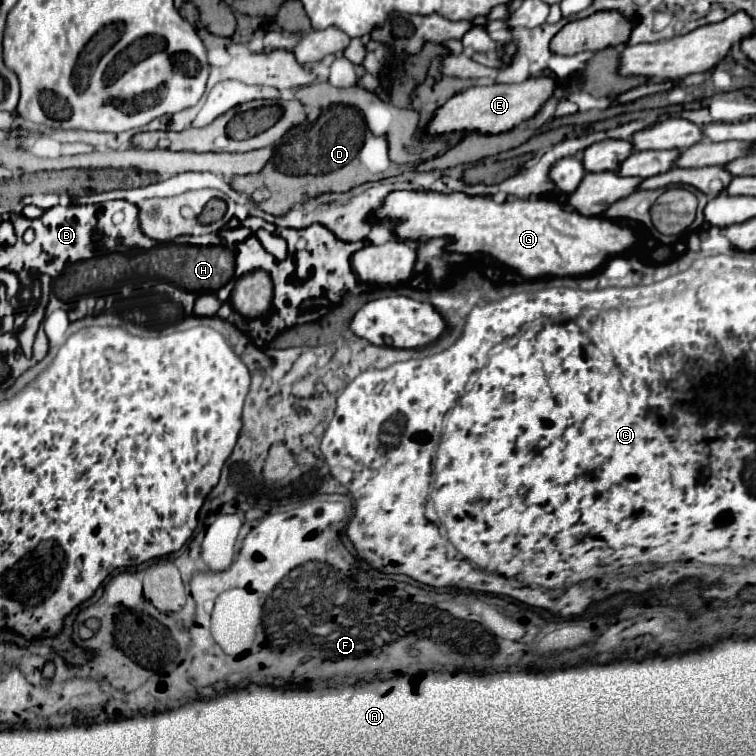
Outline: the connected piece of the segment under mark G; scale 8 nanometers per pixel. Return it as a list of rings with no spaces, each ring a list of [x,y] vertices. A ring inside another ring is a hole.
[[[391,191],[377,209],[369,213],[371,223],[391,223],[393,233],[399,241],[429,241],[435,237],[445,237],[449,243],[447,251],[455,253],[489,253],[503,265],[519,271],[529,279],[543,277],[575,277],[595,273],[609,261],[613,255],[625,251],[633,245],[635,235],[627,227],[619,227],[607,219],[585,217],[577,211],[565,209],[561,203],[551,199],[507,199],[495,203],[485,195],[467,195],[467,193],[439,193],[439,191]]]

